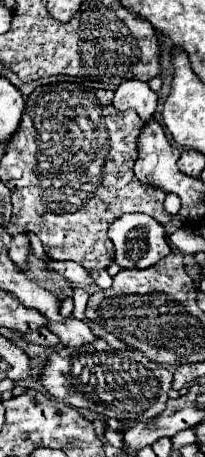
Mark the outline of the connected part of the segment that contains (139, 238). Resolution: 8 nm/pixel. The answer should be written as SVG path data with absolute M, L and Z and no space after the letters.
M144 213L122 215L108 229L122 269L148 269L164 255L164 227Z

